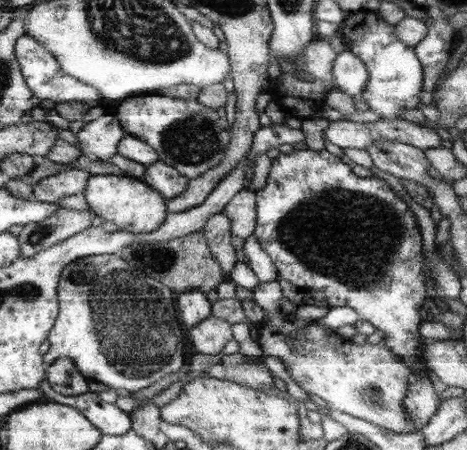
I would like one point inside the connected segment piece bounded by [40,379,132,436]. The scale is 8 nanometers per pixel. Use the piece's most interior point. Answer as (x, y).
(107, 417)

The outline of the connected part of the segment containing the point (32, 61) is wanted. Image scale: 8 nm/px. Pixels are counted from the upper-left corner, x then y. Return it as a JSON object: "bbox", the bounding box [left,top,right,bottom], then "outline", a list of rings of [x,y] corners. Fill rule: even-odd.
{"bbox":[17,34,102,103],"outline":[[[24,34],[18,40],[17,56],[21,65],[21,72],[25,75],[26,84],[33,91],[33,96],[38,101],[53,100],[55,103],[92,103],[102,98],[101,92],[90,86],[84,84],[77,77],[70,76],[61,68],[60,61],[49,52],[45,46],[34,40],[33,37]]]}

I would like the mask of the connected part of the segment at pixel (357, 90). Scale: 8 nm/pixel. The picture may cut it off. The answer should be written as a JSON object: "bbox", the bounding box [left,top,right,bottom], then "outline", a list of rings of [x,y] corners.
{"bbox":[333,50,368,95],"outline":[[[349,50],[337,56],[333,64],[333,72],[335,85],[340,91],[349,95],[360,94],[368,80],[365,64]]]}

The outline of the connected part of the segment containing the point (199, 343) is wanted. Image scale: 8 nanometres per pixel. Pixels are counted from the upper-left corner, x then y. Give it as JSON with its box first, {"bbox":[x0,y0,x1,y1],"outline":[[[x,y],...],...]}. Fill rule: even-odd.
{"bbox":[190,315,233,354],"outline":[[[210,315],[190,329],[190,342],[195,353],[220,354],[227,342],[233,339],[232,325]]]}

